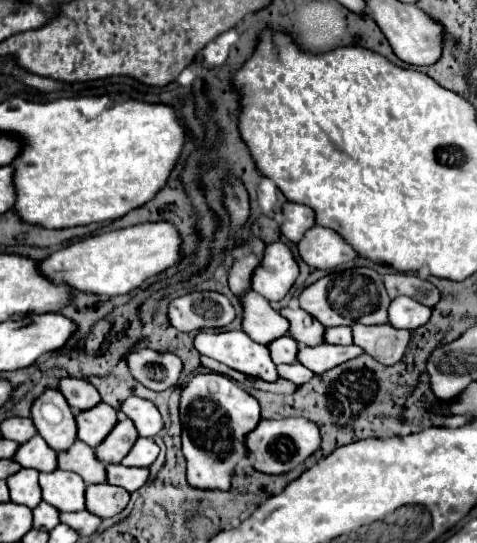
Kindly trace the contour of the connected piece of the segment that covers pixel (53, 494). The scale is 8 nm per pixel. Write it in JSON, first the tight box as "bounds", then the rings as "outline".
{"bounds":[40,469,84,511],"outline":[[[56,469],[52,473],[40,473],[42,501],[54,505],[58,511],[82,511],[84,505],[84,489],[80,475],[70,471]]]}

